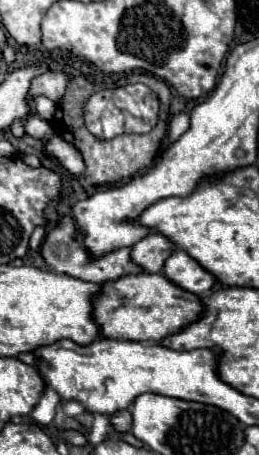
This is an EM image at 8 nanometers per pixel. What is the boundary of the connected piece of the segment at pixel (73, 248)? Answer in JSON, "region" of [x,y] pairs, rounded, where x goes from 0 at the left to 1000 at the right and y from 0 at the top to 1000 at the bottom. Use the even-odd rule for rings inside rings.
{"region":[[[274,470],[228,479],[228,488],[181,510],[151,549],[158,549],[158,563],[189,589],[205,589],[228,602],[259,602],[259,607],[282,607],[282,611],[305,611],[328,620],[367,620],[367,624],[398,624],[398,615],[452,615],[467,607],[537,598],[537,589],[521,589],[521,580],[506,580],[498,545],[452,545],[452,549],[413,554],[382,567],[359,567],[344,558],[344,549],[290,519],[297,519],[297,492]]]}

